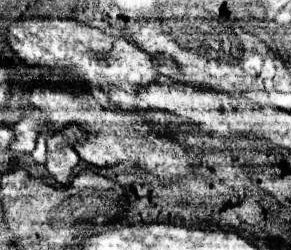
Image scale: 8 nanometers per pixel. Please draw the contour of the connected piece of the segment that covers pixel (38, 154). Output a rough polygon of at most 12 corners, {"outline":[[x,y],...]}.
{"outline":[[38,135],[36,149],[32,159],[36,163],[44,163],[46,157],[46,137]]}

